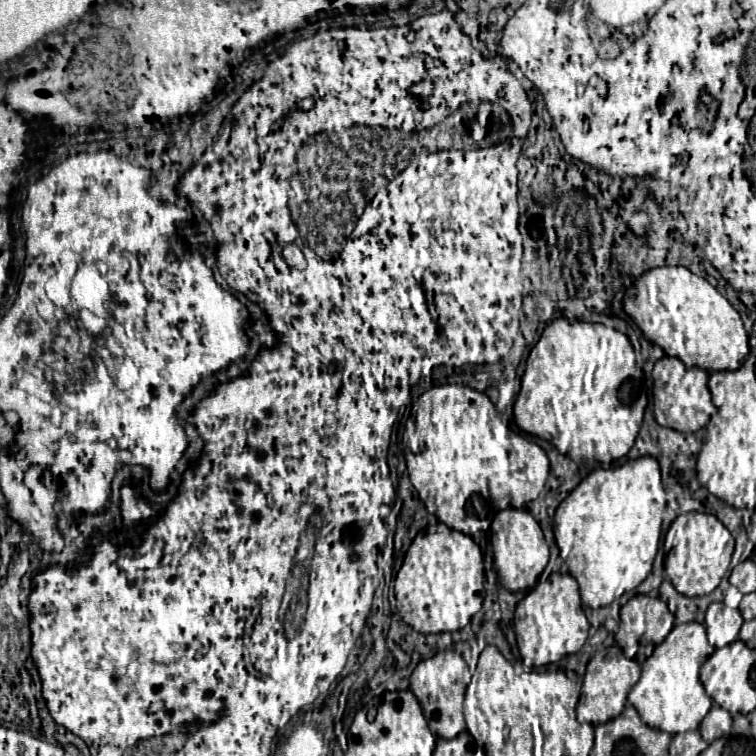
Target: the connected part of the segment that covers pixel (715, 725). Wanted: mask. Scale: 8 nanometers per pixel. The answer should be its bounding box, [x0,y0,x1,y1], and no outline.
[701,706,733,744]

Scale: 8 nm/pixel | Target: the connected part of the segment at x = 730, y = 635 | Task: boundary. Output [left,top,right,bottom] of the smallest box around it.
[705,602,743,648]

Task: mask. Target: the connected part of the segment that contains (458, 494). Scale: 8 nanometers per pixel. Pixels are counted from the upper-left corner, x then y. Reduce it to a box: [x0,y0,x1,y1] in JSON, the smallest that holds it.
[402,384,549,536]

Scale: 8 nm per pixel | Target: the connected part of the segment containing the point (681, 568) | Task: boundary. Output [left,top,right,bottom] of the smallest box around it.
[665,512,733,598]

